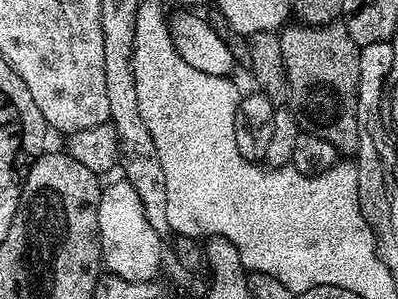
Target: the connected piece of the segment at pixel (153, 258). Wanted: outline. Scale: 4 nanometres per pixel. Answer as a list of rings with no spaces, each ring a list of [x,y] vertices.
[[[118,179],[112,185],[102,186],[103,194],[97,207],[99,228],[99,251],[106,272],[113,277],[130,281],[155,281],[163,265],[164,238],[153,231],[153,223],[145,215],[141,195],[125,179]]]

